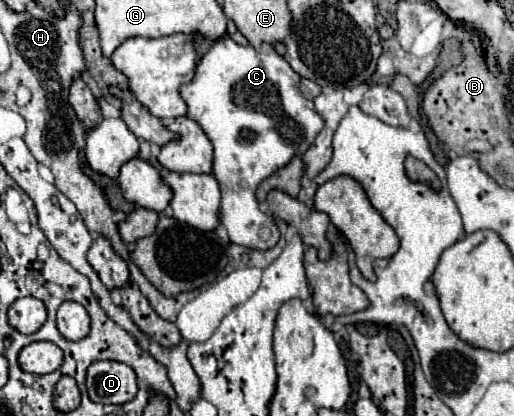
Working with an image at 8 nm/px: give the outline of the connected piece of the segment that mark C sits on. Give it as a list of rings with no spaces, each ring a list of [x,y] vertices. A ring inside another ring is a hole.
[[[224,36],[202,56],[194,80],[180,86],[180,94],[188,104],[186,116],[200,124],[214,146],[212,174],[222,190],[220,220],[234,244],[268,250],[280,238],[274,220],[258,208],[256,188],[286,166],[294,154],[304,154],[324,126],[298,84],[300,74],[292,70],[272,44],[262,44],[260,50],[254,50]],[[260,110],[270,110],[270,116]]]

